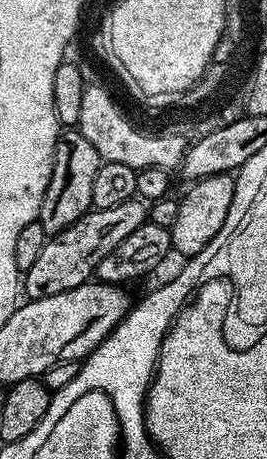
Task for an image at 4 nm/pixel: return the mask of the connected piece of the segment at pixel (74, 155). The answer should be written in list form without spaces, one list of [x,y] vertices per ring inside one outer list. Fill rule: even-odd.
[[[66,130],[59,135],[54,151],[54,169],[37,218],[37,223],[44,226],[47,234],[62,232],[68,226],[72,226],[72,222],[91,211],[92,185],[96,179],[96,170],[100,170],[103,162],[96,146],[92,146],[92,142],[88,142],[88,138],[84,138],[82,132]]]

